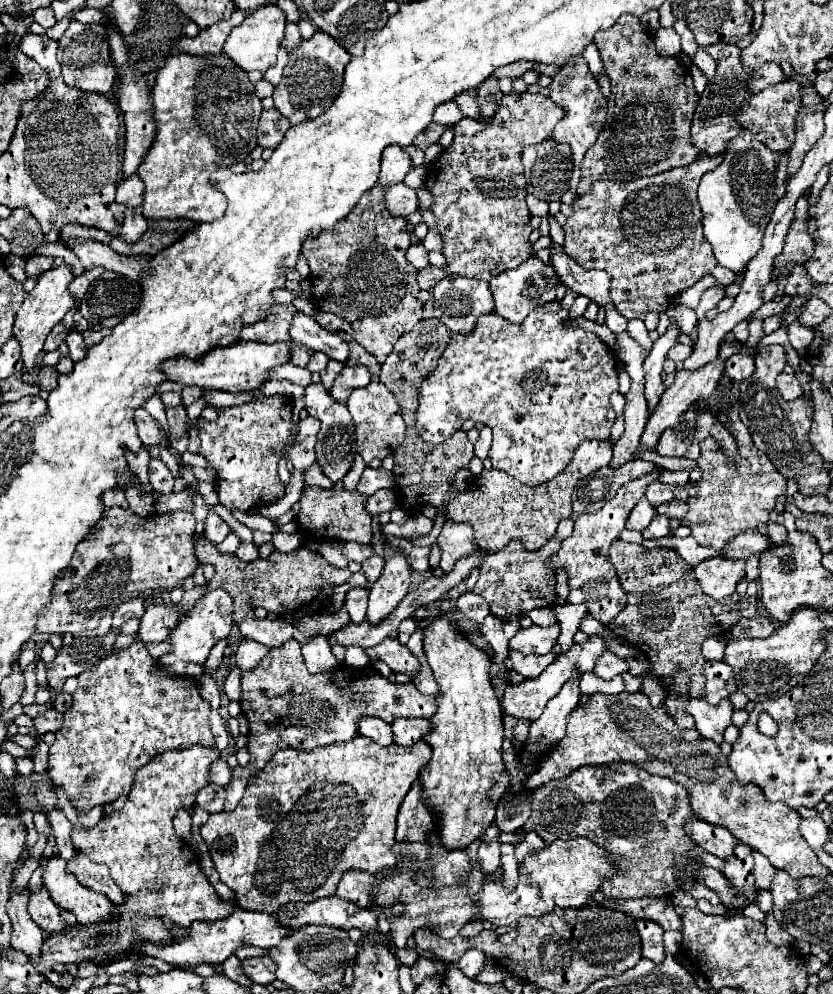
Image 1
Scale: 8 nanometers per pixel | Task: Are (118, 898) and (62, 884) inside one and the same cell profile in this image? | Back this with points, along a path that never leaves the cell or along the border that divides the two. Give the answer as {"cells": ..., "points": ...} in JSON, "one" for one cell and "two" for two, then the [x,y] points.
{"cells":"two","points":[[67,862],[65,870],[68,875],[76,878],[76,881],[81,886],[106,895],[117,907]]}

